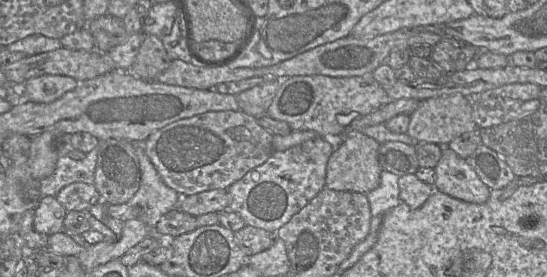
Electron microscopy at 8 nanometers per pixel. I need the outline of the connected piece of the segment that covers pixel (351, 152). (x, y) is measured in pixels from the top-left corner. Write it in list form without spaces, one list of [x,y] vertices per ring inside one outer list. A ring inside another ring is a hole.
[[[354,131],[342,137],[329,158],[326,186],[329,189],[368,193],[380,185],[382,167],[378,159],[380,143],[362,131]]]

